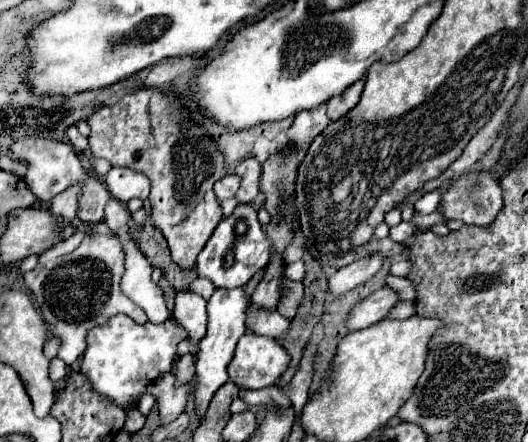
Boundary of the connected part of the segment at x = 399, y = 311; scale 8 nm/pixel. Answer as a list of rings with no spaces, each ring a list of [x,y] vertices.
[[[396,302],[386,318],[390,320],[404,320],[414,314],[414,302]]]

